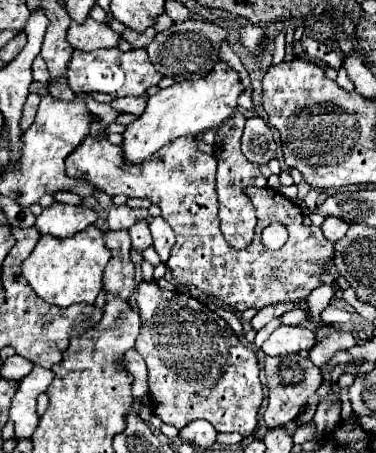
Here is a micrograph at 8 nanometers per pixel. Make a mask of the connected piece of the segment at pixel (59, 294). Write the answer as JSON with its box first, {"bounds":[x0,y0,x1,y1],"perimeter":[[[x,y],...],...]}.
{"bounds":[22,226,110,308],"perimeter":[[[88,226],[70,238],[42,236],[32,254],[22,262],[22,274],[42,300],[68,308],[72,304],[92,304],[96,300],[108,260],[110,252],[104,248],[104,232],[98,226]]]}

